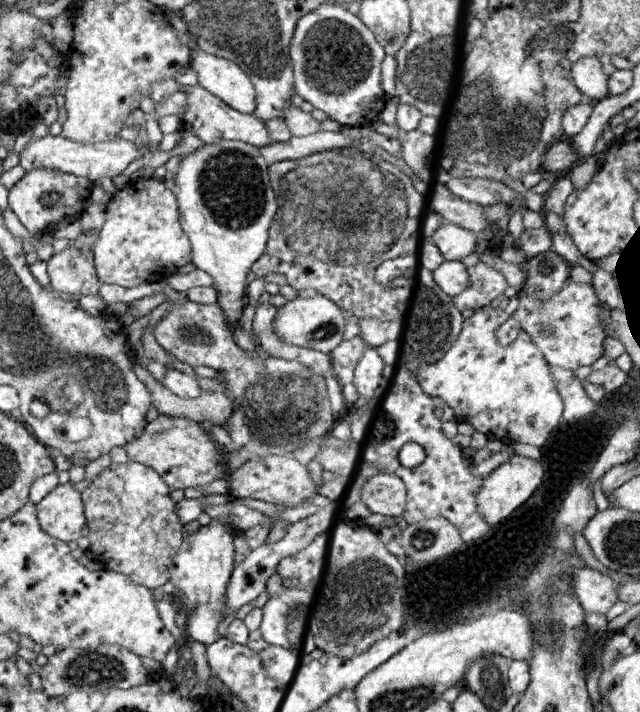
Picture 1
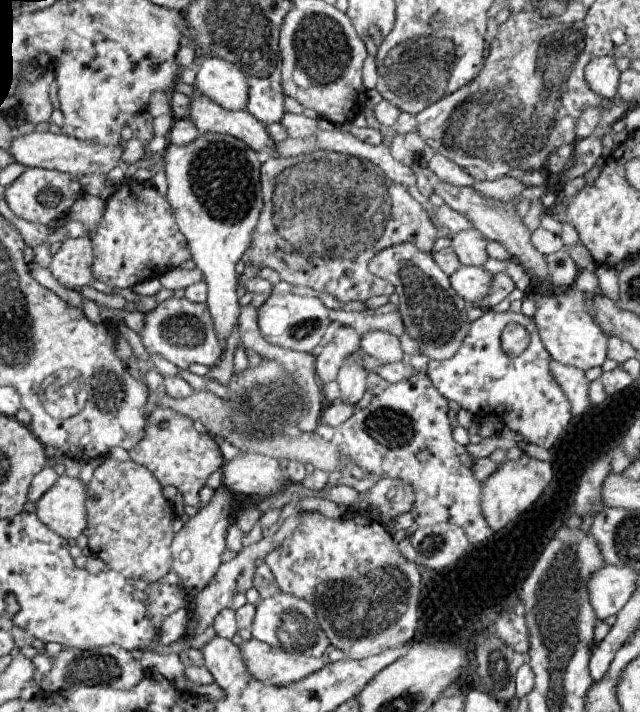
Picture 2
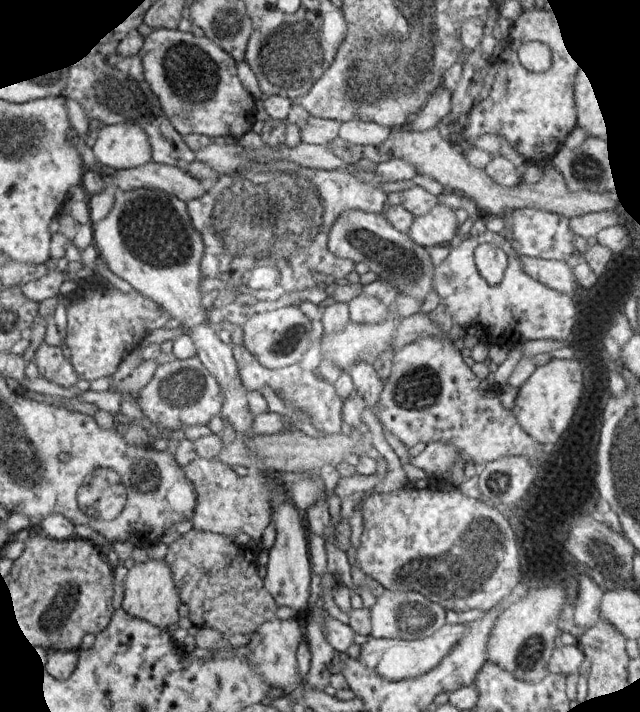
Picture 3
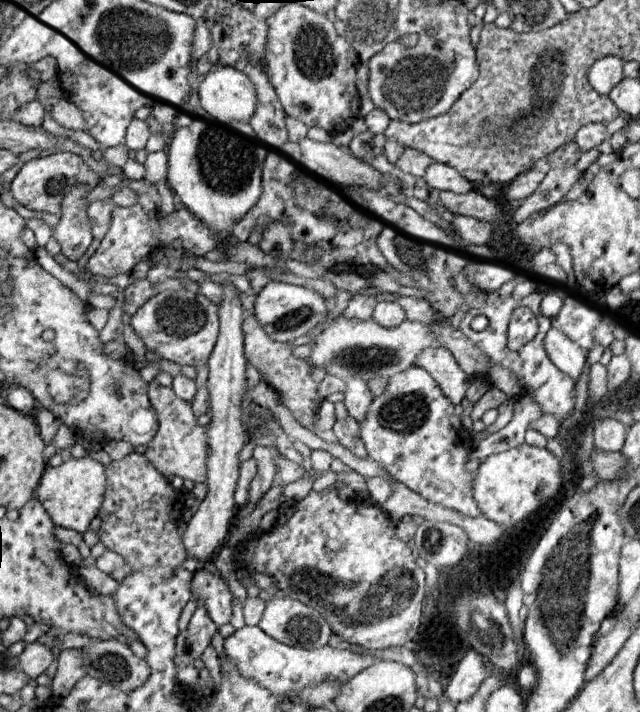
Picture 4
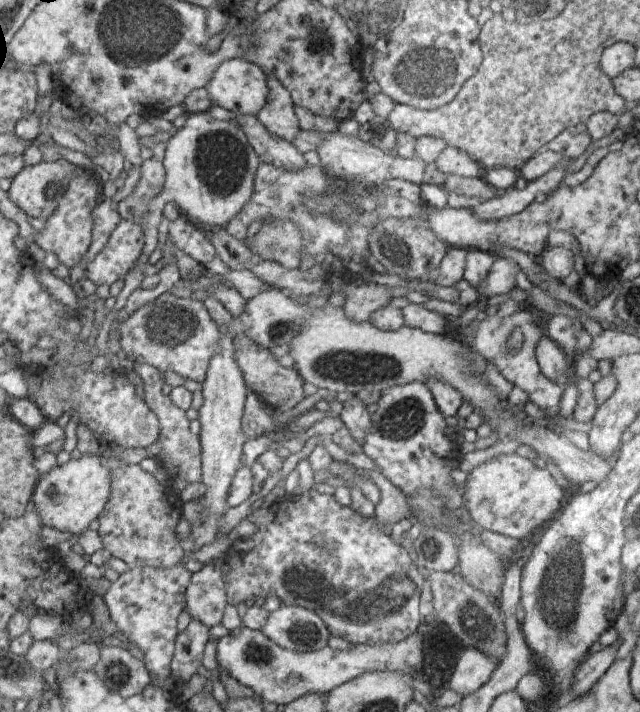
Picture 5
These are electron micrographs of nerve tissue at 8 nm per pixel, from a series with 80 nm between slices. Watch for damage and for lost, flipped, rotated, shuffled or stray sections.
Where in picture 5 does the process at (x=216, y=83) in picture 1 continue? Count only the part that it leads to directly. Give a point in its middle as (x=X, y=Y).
(x=242, y=87)

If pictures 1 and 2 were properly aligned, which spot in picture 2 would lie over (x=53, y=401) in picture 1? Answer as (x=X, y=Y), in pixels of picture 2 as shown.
(x=50, y=400)

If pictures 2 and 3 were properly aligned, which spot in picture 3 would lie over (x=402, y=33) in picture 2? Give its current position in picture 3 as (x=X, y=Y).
(x=261, y=28)

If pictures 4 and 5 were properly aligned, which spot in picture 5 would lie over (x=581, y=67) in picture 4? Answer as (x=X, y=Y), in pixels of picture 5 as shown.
(x=585, y=58)

